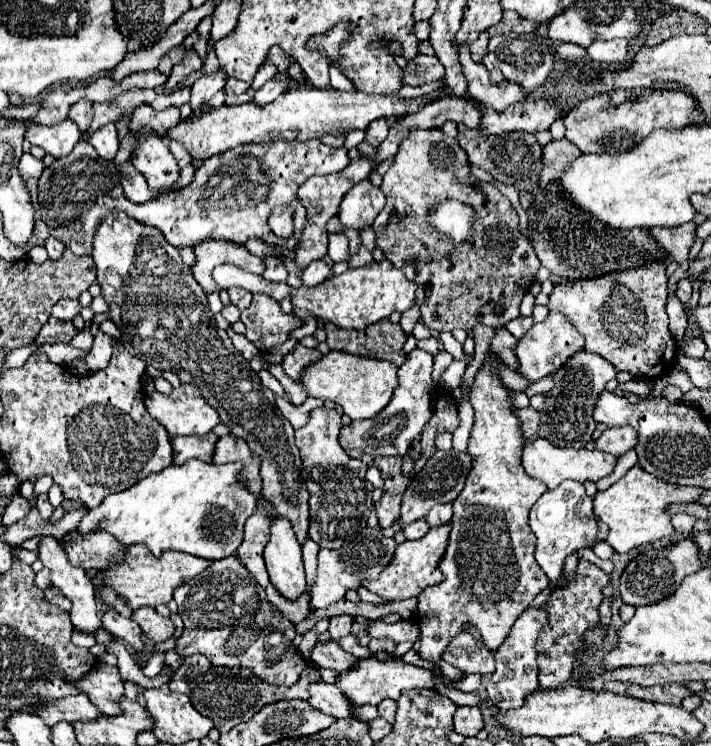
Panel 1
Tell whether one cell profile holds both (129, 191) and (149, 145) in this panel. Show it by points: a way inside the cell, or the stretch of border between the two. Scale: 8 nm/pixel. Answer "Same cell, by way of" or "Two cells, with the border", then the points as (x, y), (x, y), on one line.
Two cells, with the border (132, 164), (146, 178), (148, 187), (150, 188), (150, 191), (153, 193), (153, 200)

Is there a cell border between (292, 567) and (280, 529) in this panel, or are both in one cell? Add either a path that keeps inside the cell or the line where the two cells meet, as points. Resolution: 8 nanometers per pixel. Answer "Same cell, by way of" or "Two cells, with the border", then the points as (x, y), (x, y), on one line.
Same cell, by way of (290, 548)

